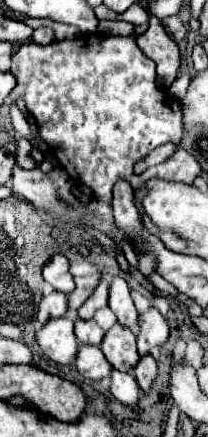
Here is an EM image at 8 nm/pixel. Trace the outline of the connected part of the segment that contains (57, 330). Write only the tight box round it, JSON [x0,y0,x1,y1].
[36,318,78,364]

